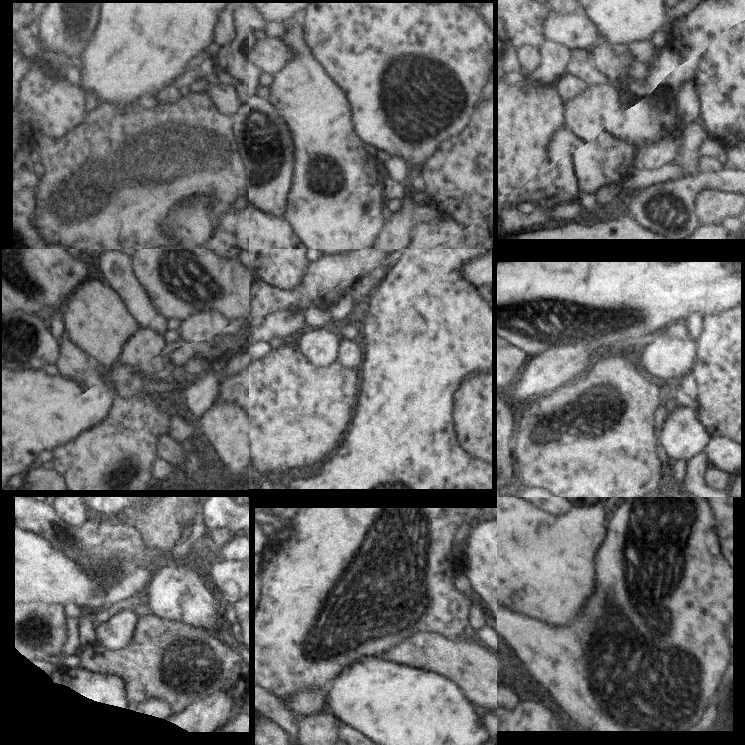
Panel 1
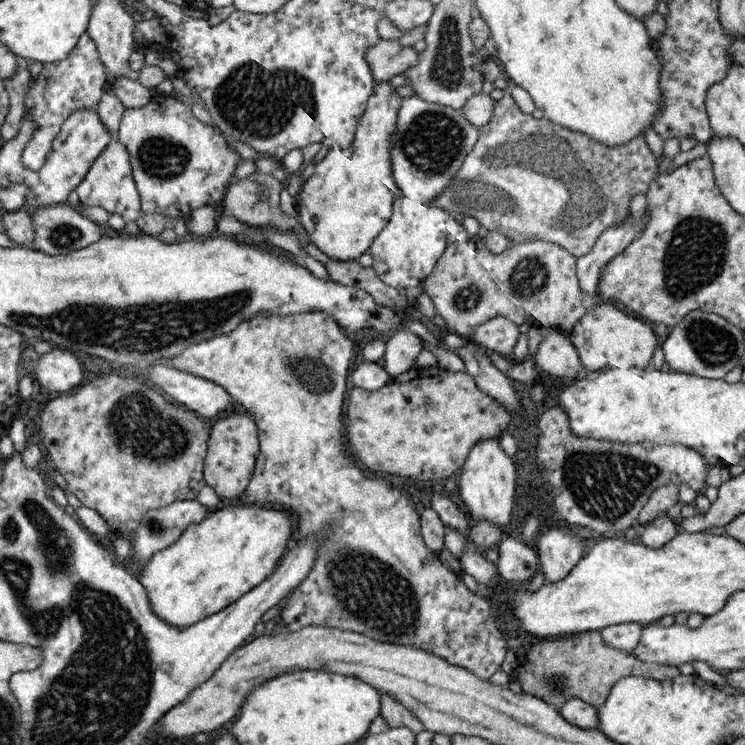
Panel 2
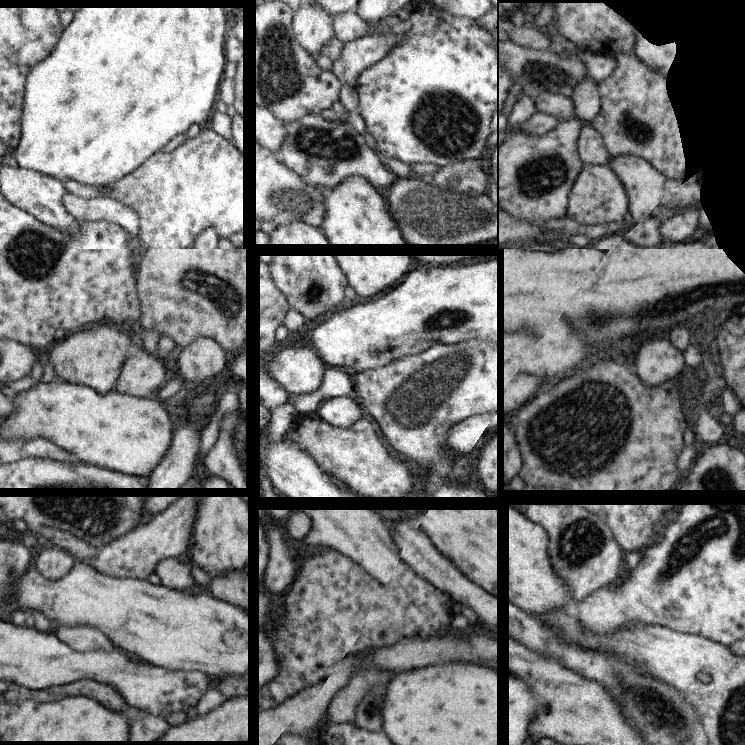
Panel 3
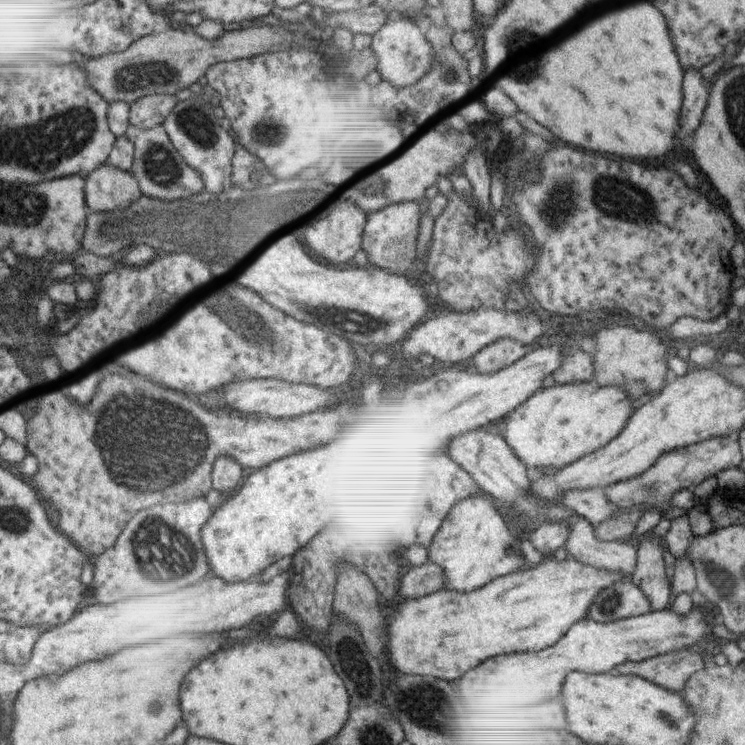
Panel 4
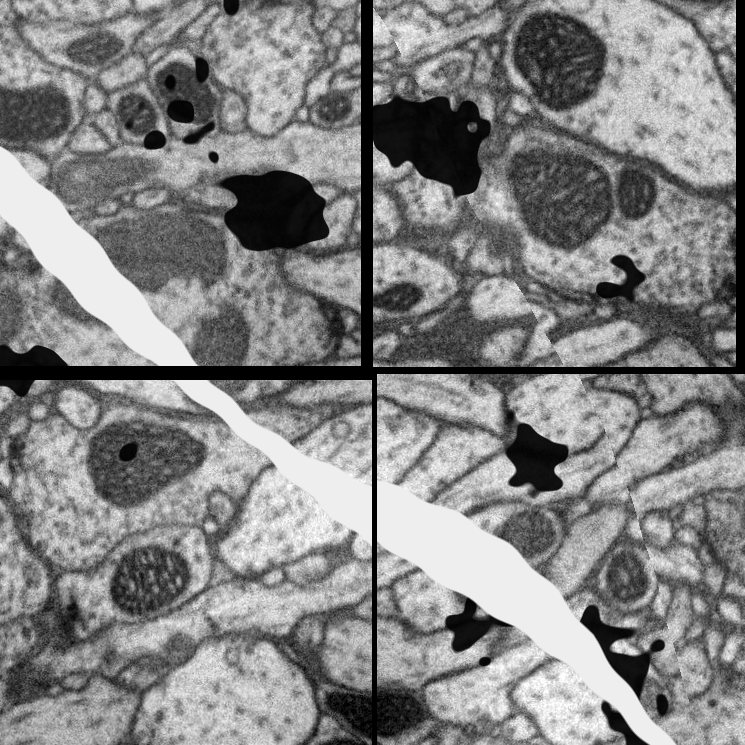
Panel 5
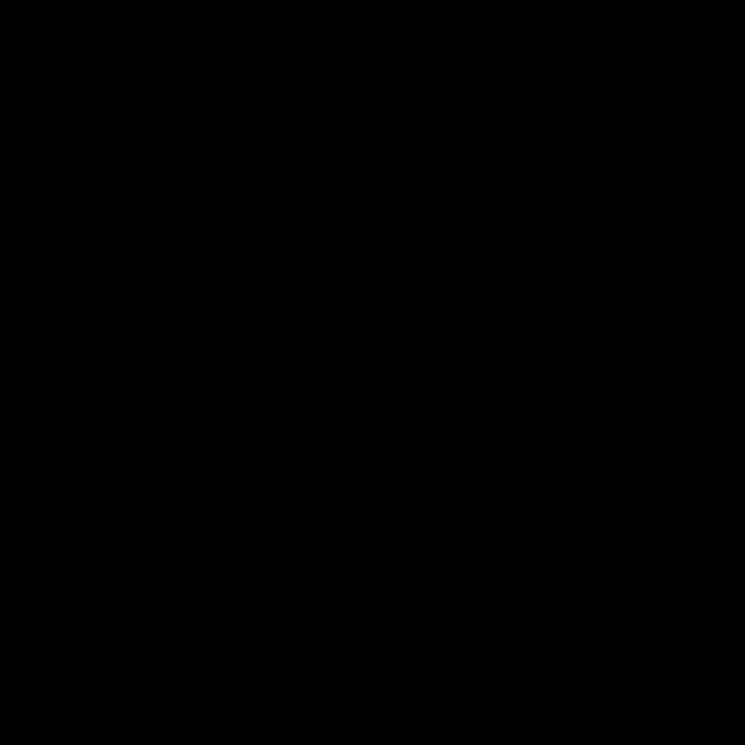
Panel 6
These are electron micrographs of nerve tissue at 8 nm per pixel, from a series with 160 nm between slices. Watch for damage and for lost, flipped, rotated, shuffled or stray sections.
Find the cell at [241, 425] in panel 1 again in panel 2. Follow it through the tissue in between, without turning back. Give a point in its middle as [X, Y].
[488, 475]

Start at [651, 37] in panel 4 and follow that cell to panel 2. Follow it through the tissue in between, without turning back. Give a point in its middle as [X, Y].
[591, 68]

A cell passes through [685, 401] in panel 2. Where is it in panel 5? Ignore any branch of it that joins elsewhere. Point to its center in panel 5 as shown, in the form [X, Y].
[564, 410]

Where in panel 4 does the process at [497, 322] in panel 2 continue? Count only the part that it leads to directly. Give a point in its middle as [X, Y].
[503, 353]

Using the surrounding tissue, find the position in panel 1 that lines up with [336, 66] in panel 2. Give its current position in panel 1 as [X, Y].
[363, 57]

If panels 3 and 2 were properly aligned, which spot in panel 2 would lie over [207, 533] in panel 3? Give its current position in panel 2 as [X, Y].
[496, 512]

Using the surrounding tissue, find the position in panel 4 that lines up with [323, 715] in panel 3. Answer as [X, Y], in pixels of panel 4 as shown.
[421, 706]

